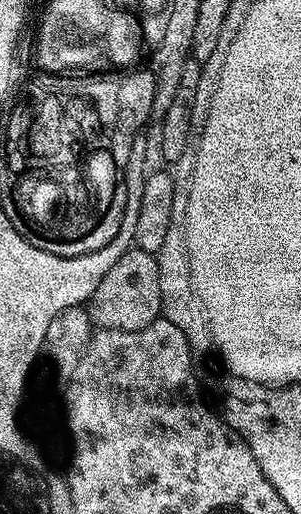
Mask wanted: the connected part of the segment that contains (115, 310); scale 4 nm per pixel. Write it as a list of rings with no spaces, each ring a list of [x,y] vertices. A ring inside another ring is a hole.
[[[132,246],[106,270],[106,276],[98,282],[86,309],[91,323],[103,330],[142,330],[150,322],[161,319],[160,287],[158,286],[158,262],[153,253]]]

